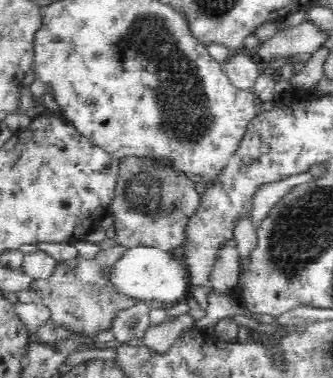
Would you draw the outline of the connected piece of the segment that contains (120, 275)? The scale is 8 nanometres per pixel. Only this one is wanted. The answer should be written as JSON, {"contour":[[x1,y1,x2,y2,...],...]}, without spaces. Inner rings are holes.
{"contour":[[147,246,127,249,119,260,104,270,104,278,113,285,117,294,144,302,161,300,166,307,184,301,191,294,188,277,177,256]]}

